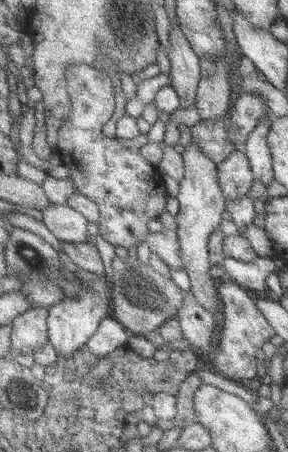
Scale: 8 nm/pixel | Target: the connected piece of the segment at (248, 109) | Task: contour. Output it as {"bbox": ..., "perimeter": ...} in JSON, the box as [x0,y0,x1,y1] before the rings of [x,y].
{"bbox":[230,93,271,148],"perimeter":[[[244,93],[231,108],[230,127],[231,141],[237,148],[244,148],[248,135],[259,125],[259,122],[271,113],[270,106],[254,93]]]}

